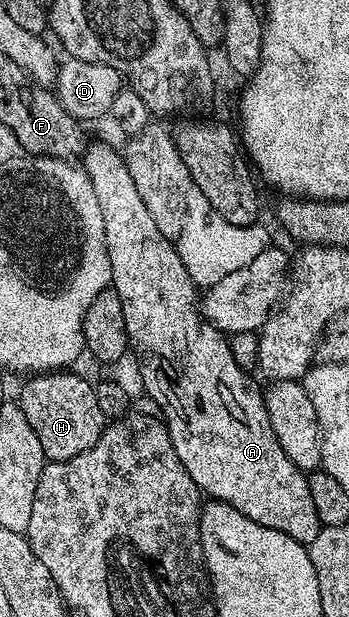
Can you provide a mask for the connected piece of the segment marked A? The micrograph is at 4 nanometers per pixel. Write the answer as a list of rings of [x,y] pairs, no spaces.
[[[89,140],[82,154],[82,168],[90,179],[92,194],[97,197],[98,207],[102,211],[106,251],[112,268],[110,288],[116,292],[118,299],[122,299],[122,315],[126,318],[126,331],[128,332],[128,343],[131,352],[133,354],[135,352],[140,353],[140,381],[144,384],[145,391],[160,404],[161,411],[159,410],[159,412],[162,414],[164,424],[168,427],[168,434],[174,443],[174,451],[178,451],[178,459],[182,463],[182,467],[186,467],[190,479],[194,479],[194,483],[200,488],[201,494],[217,501],[225,501],[230,507],[242,511],[242,515],[254,519],[254,523],[262,523],[262,527],[282,531],[282,535],[290,535],[290,539],[294,539],[299,545],[305,547],[312,545],[314,539],[318,539],[322,526],[318,519],[318,511],[314,511],[314,503],[310,500],[310,487],[308,486],[305,470],[300,469],[294,463],[290,463],[286,451],[282,451],[282,447],[274,435],[274,429],[270,427],[270,415],[266,415],[264,393],[252,382],[253,374],[247,369],[238,367],[238,363],[234,363],[234,355],[230,355],[228,337],[221,333],[219,329],[215,329],[209,321],[205,321],[203,312],[198,308],[197,286],[193,285],[192,277],[182,263],[180,252],[176,250],[173,238],[162,235],[162,231],[158,231],[150,211],[146,208],[146,203],[142,203],[142,195],[138,195],[138,187],[134,184],[134,179],[130,175],[130,167],[126,167],[121,150],[119,148],[115,149],[112,145],[107,145],[104,141]]]

